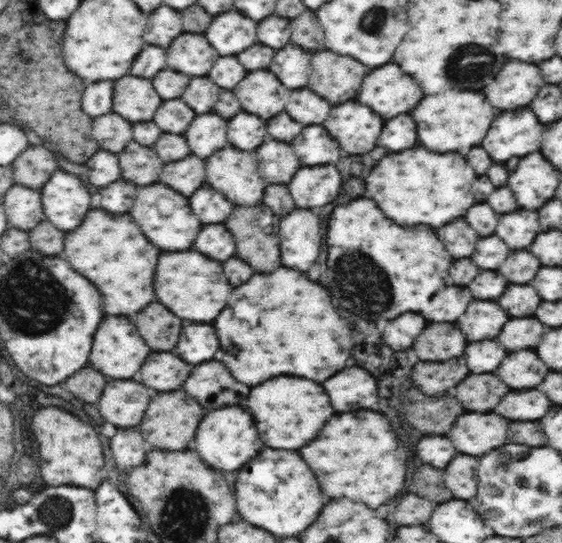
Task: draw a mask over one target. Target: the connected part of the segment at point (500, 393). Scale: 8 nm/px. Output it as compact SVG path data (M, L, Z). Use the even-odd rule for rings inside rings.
M482 373L470 375L456 387L456 397L462 401L464 409L468 411L488 411L494 409L500 399L510 391L496 375Z

